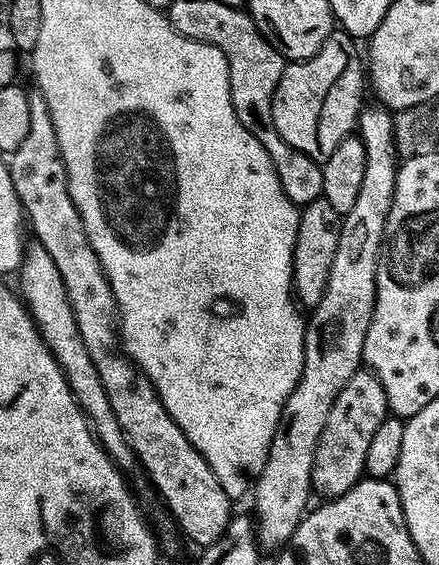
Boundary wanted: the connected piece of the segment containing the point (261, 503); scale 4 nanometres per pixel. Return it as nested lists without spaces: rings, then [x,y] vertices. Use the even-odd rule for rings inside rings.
[[[384,106],[372,107],[362,107],[357,117],[356,131],[367,150],[367,166],[363,169],[363,183],[359,186],[355,206],[351,206],[341,221],[339,246],[335,246],[335,262],[331,262],[327,290],[323,290],[323,298],[312,308],[305,326],[303,374],[283,406],[271,438],[269,457],[251,489],[253,508],[257,511],[257,543],[262,549],[284,548],[306,516],[309,494],[314,491],[312,462],[319,436],[339,392],[363,364],[363,338],[367,338],[367,326],[371,326],[371,314],[375,310],[377,261],[381,259],[381,243],[399,167],[399,149],[393,138],[393,112]]]

